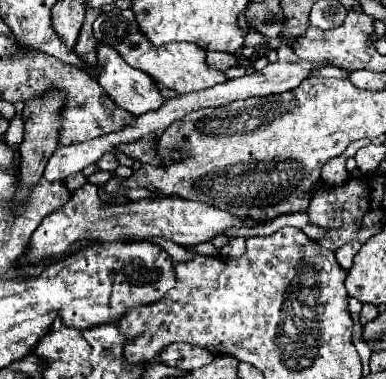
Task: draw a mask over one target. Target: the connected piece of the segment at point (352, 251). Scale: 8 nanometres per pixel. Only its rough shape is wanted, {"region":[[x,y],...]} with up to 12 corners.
{"region":[[358,241],[340,247],[336,259],[344,269],[352,267],[360,251]]}

